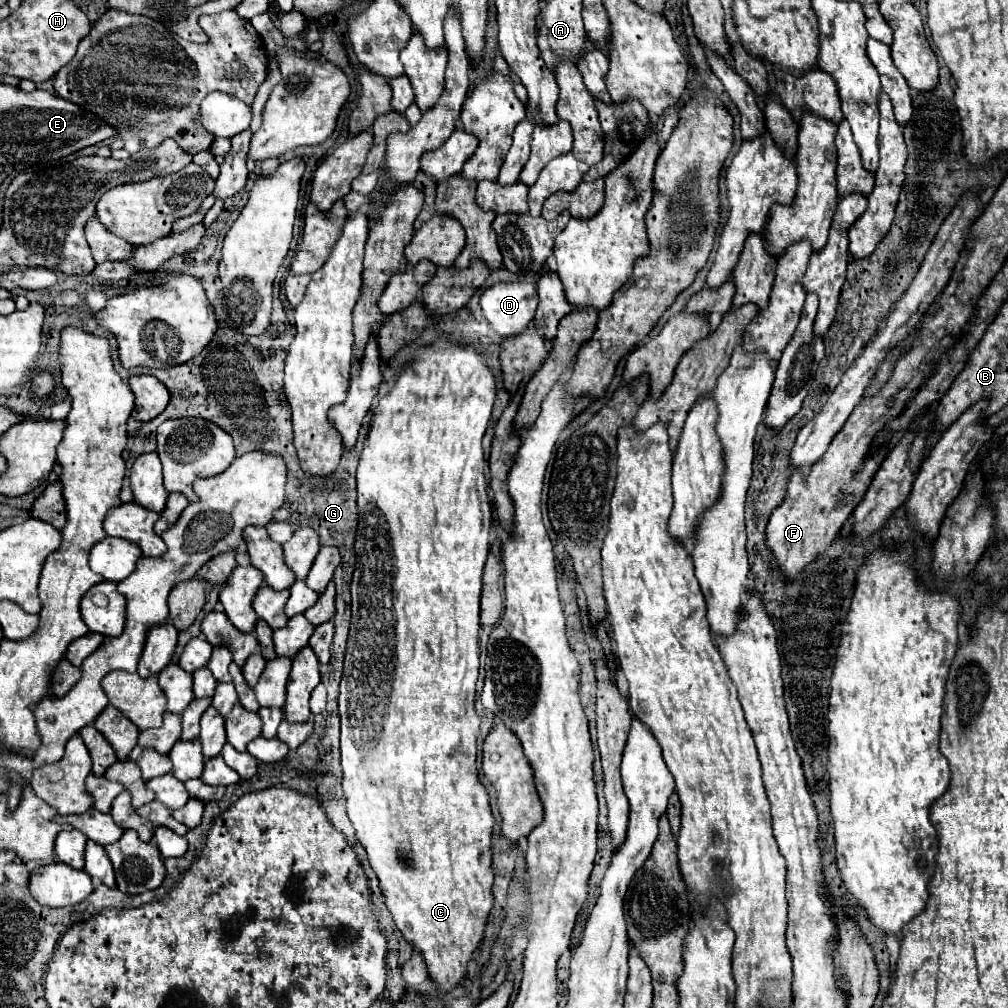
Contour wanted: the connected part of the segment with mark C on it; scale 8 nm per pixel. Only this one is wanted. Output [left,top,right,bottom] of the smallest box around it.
[339,339,495,993]

